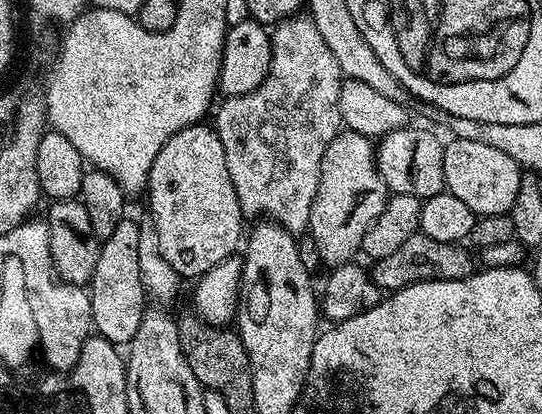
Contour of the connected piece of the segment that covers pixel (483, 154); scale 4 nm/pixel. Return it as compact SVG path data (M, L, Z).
M451 139L449 143L442 150L444 154L445 191L460 198L460 202L464 202L464 206L468 206L468 210L472 210L475 217L509 213L510 207L516 202L516 190L520 190L520 182L524 175L523 169L515 160L508 158L508 154L496 150L493 146L484 146L484 142Z

